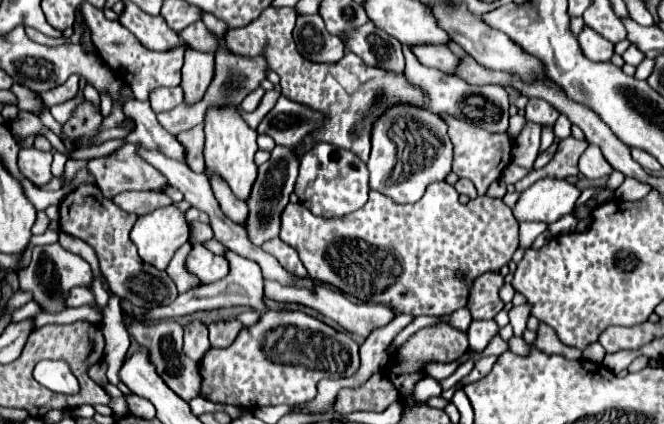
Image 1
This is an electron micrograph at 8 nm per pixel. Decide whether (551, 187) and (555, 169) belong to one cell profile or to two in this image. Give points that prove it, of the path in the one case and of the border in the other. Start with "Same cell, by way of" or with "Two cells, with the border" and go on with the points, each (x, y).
Two cells, with the border (519, 195), (538, 180), (542, 180), (542, 178), (566, 179)

